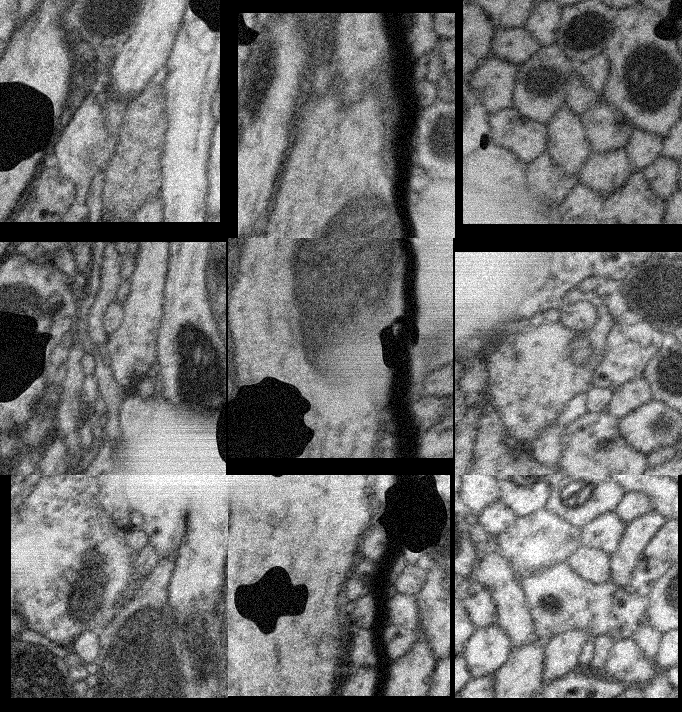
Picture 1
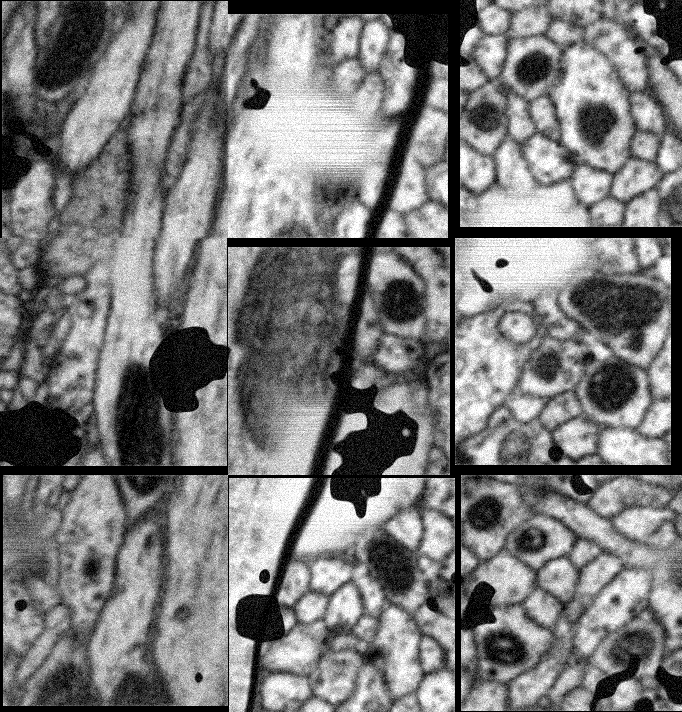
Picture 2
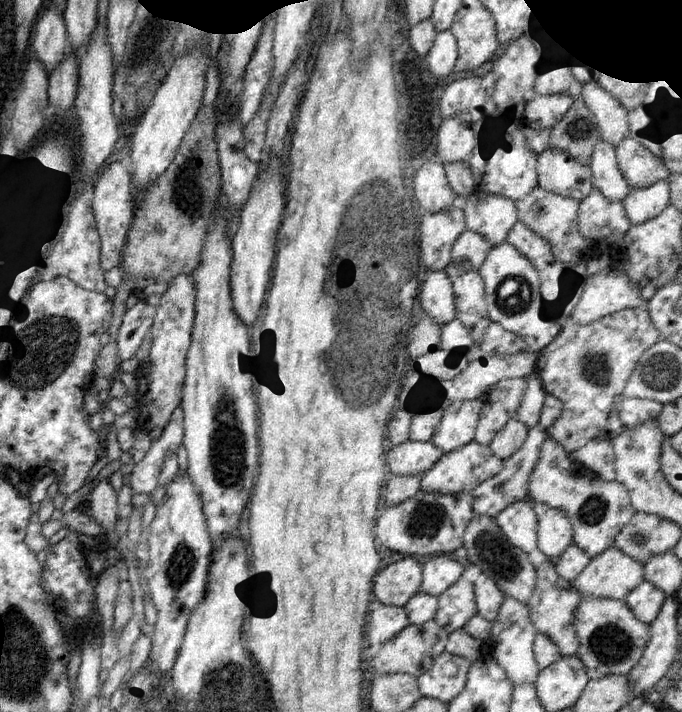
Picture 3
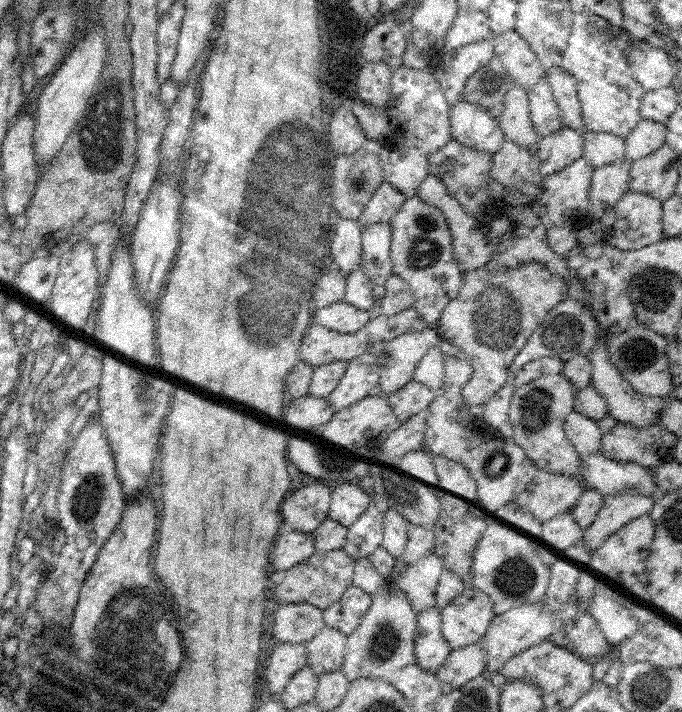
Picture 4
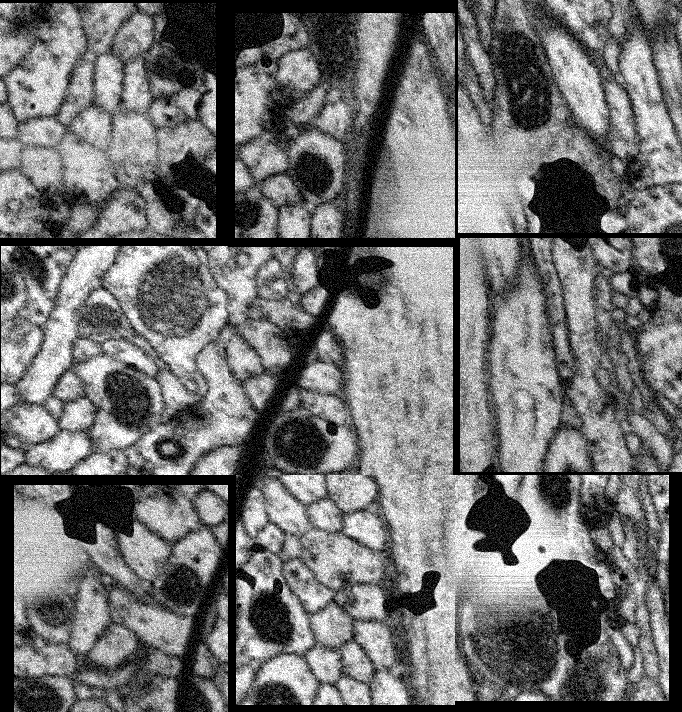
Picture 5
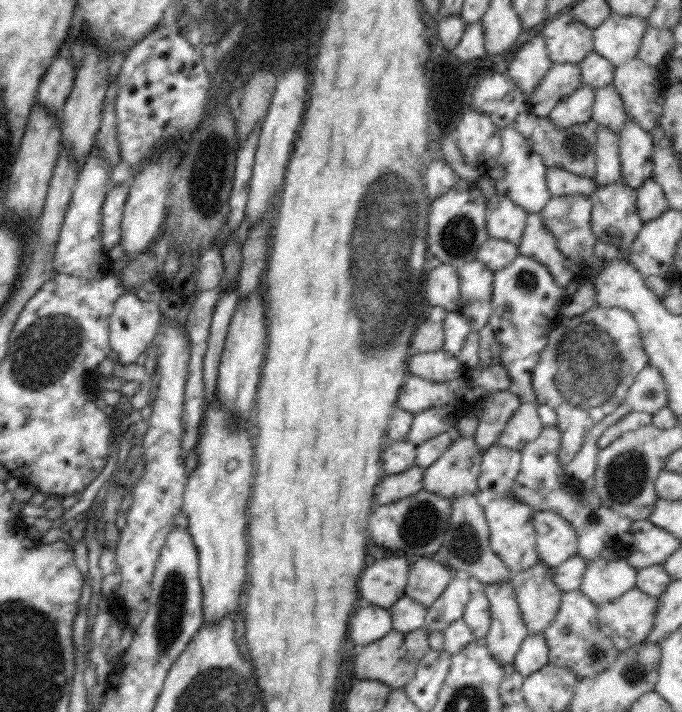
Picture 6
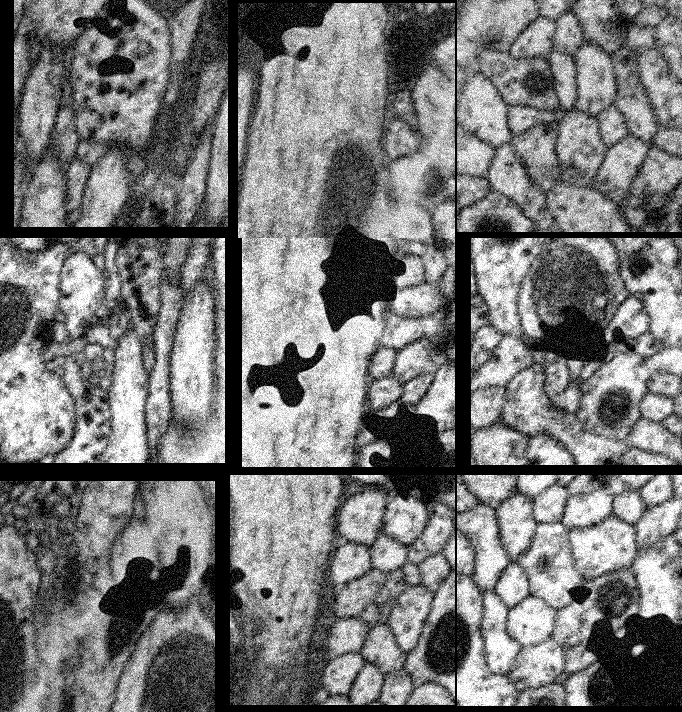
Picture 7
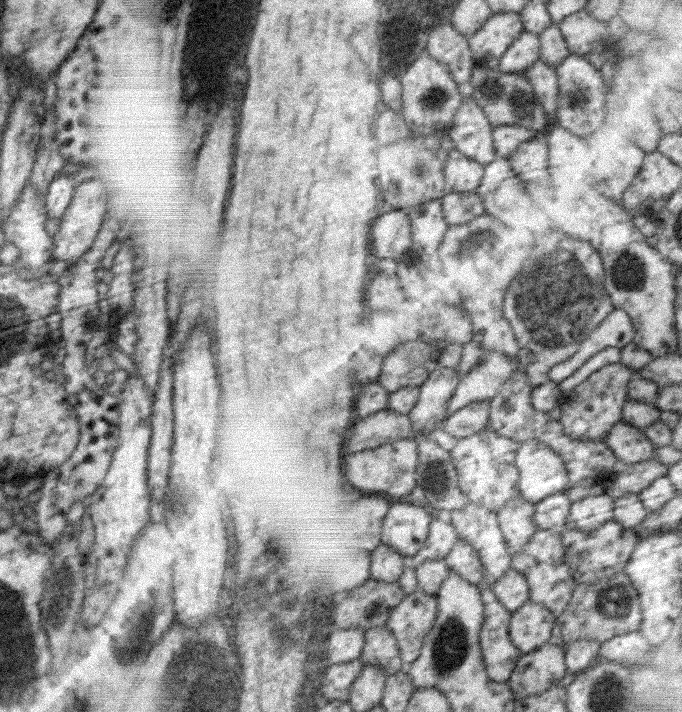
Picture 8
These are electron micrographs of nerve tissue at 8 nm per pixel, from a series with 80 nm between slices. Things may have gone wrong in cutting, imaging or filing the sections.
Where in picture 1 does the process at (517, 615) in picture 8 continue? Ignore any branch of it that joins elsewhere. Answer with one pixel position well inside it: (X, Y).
(487, 651)

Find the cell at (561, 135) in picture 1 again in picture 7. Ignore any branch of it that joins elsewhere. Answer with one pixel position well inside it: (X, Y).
(564, 67)

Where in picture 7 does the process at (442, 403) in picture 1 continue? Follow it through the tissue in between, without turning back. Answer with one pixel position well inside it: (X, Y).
(440, 409)

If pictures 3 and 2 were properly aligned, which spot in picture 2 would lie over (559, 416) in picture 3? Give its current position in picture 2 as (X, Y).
(445, 425)

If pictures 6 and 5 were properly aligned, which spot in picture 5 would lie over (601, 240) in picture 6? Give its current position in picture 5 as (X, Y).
(144, 161)

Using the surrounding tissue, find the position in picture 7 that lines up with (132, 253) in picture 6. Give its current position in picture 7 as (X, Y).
(98, 218)

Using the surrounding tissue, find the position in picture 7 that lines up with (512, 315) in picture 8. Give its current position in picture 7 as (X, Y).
(527, 303)

